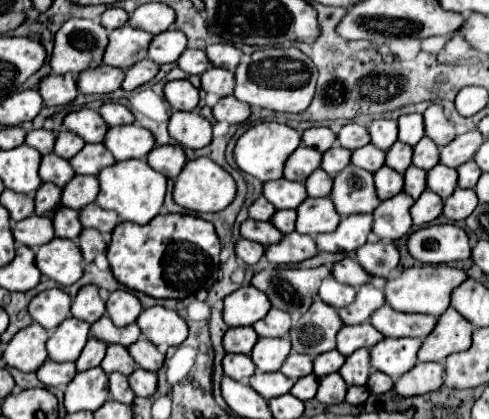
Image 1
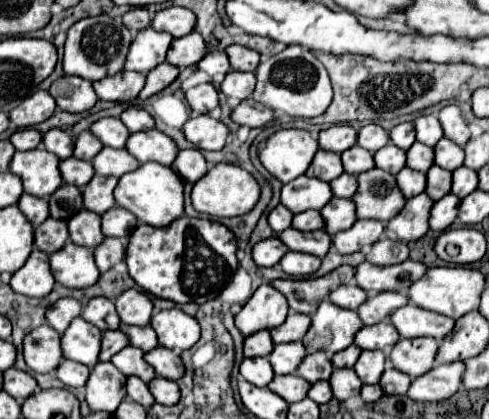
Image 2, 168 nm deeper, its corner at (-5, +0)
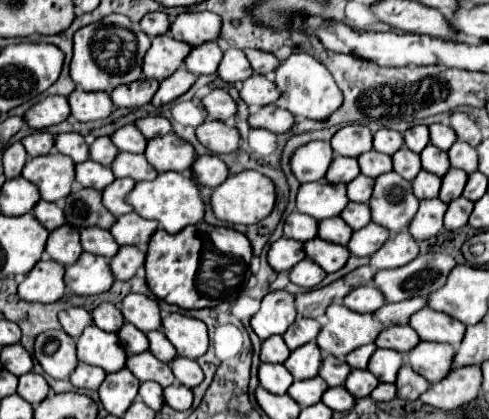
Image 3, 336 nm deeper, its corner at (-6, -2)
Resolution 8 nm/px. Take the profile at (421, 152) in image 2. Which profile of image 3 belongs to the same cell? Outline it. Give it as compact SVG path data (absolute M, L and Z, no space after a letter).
M428 144L426 150L422 150L422 166L424 170L436 174L436 176L444 176L450 170L450 158L444 150L436 148L434 144Z

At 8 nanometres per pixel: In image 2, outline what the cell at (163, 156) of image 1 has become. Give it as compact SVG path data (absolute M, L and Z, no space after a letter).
M179 150L175 162L171 164L171 168L185 180L185 182L197 182L197 178L201 178L207 170L205 158L201 156L199 150Z

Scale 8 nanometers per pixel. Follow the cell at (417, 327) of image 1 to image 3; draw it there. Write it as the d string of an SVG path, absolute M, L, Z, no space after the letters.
M422 308L410 318L410 326L416 328L416 332L422 336L422 340L428 342L446 342L452 346L458 346L464 338L466 326L458 322L456 318L436 312L432 308Z

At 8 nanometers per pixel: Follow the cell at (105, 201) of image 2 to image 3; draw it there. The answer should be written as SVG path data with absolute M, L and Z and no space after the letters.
M116 178L114 184L110 184L110 188L104 190L102 202L104 206L114 214L114 216L124 216L128 212L132 212L134 208L126 202L126 196L130 194L130 190L134 188L134 180L130 178Z

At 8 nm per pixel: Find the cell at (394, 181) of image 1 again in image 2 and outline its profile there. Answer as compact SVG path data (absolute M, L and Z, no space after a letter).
M407 166L395 176L395 180L405 198L411 198L425 190L425 174L417 172L417 170L409 170Z

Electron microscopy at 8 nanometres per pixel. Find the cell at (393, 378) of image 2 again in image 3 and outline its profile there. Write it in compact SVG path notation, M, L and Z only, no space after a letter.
M404 364L402 372L398 374L398 398L402 400L418 400L430 388L430 382L424 380L418 372L414 372L409 364Z

